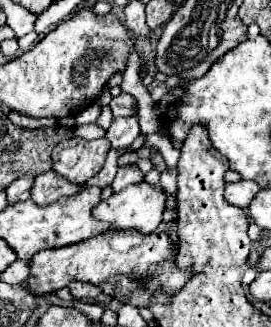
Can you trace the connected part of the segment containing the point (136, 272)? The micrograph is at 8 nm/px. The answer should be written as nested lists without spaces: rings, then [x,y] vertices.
[[[109,230],[75,246],[41,250],[29,264],[27,284],[31,292],[47,294],[65,288],[73,280],[81,280],[101,286],[107,296],[123,304],[149,308],[153,298],[155,302],[171,302],[171,294],[177,294],[177,290],[183,288],[193,274],[191,270],[179,270],[175,266],[175,256],[177,248],[171,242],[169,232],[137,234],[137,230]]]

